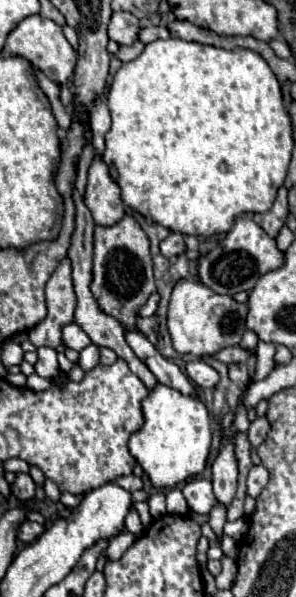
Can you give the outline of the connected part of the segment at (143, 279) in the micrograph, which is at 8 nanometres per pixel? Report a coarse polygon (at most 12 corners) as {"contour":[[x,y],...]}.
{"contour":[[134,216],[94,230],[90,290],[134,328],[156,290],[150,242]]}

